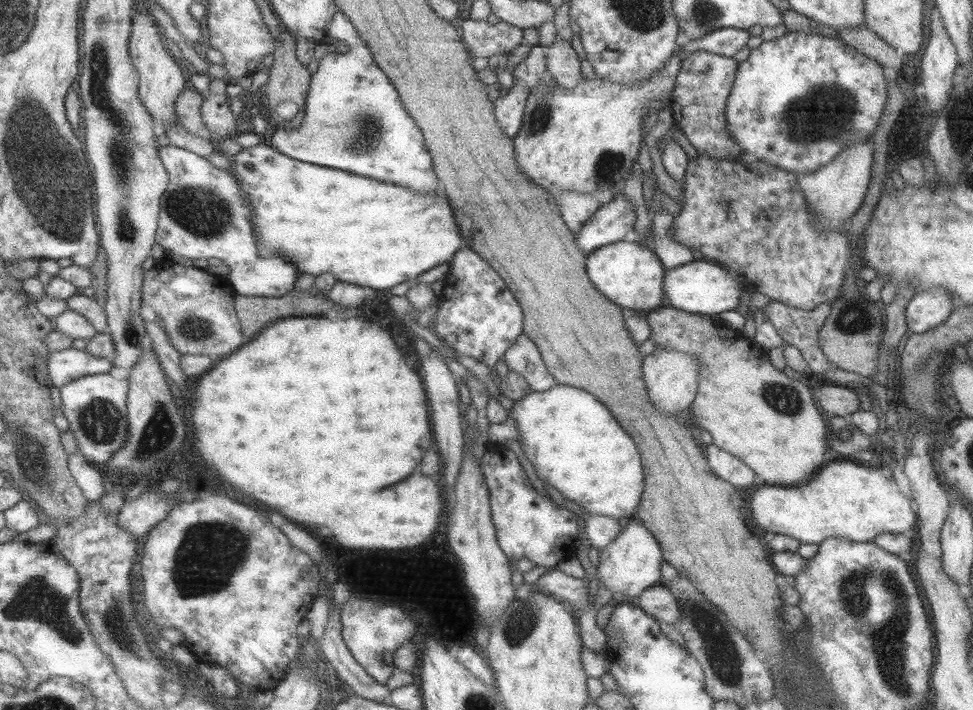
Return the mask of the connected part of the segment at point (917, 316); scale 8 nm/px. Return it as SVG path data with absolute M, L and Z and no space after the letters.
M939 286L917 292L911 297L904 310L907 330L921 334L941 324L957 305L955 298Z

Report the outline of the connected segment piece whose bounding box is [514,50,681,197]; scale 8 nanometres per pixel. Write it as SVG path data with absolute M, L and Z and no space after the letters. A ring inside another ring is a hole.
M679 50L671 55L666 66L657 74L650 76L646 82L638 86L613 84L596 76L593 81L582 79L573 88L561 88L554 78L549 82L540 80L527 96L525 112L519 134L514 138L516 159L519 172L526 180L537 184L550 192L554 197L562 190L572 190L581 194L593 194L598 190L607 190L621 182L634 166L634 159L639 150L641 140L640 128L651 112L659 112L668 108L669 96L672 91L675 75L680 65Z

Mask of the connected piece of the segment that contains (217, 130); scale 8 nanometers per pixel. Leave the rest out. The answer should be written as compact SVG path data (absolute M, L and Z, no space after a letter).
M212 79L201 115L209 130L223 138L236 138L239 135L237 132L237 119L239 118L231 112L231 100L231 97L227 95L227 83L220 79Z

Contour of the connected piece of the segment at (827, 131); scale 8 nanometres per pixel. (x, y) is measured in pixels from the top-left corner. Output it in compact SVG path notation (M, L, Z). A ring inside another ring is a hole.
M788 30L783 36L779 36L779 38L775 38L775 40L767 40L767 42L759 44L757 48L751 49L747 59L737 63L736 75L729 94L727 95L725 110L723 110L725 123L727 123L727 126L724 127L746 158L763 160L771 166L775 166L787 172L796 173L797 175L811 174L814 170L817 170L820 165L831 162L846 146L851 146L852 144L861 142L872 136L877 123L879 123L879 119L881 119L881 113L883 113L888 97L886 77L890 75L891 74L876 60L863 56L861 52L840 42L839 39L825 38L825 36L819 36L819 34L815 33Z

